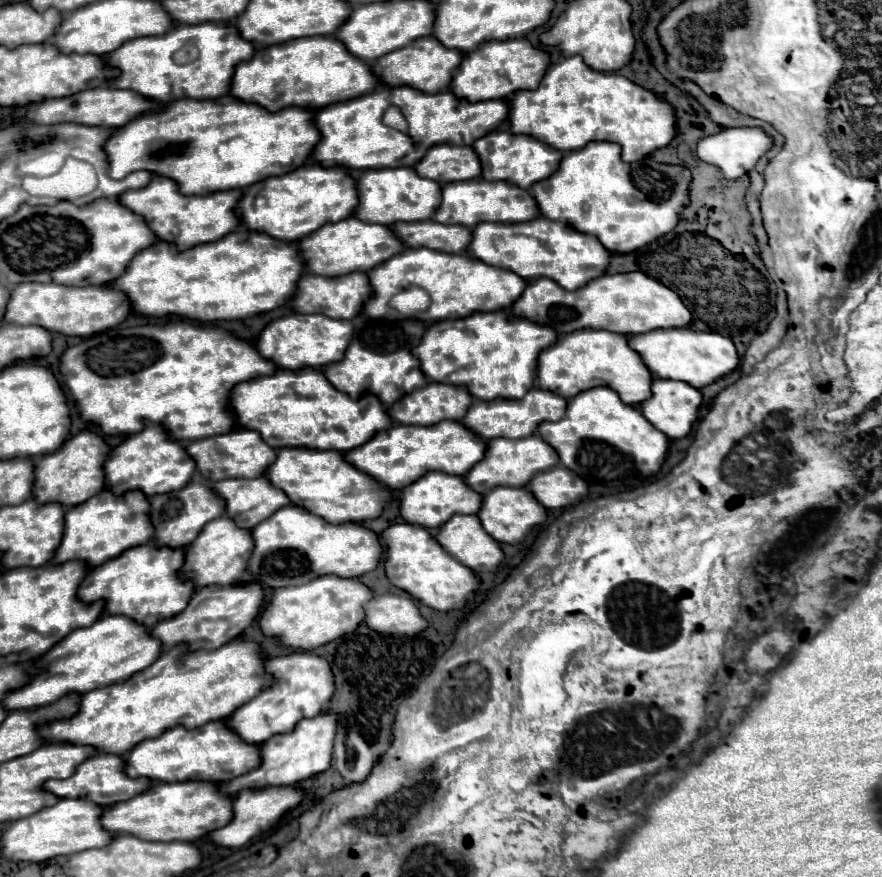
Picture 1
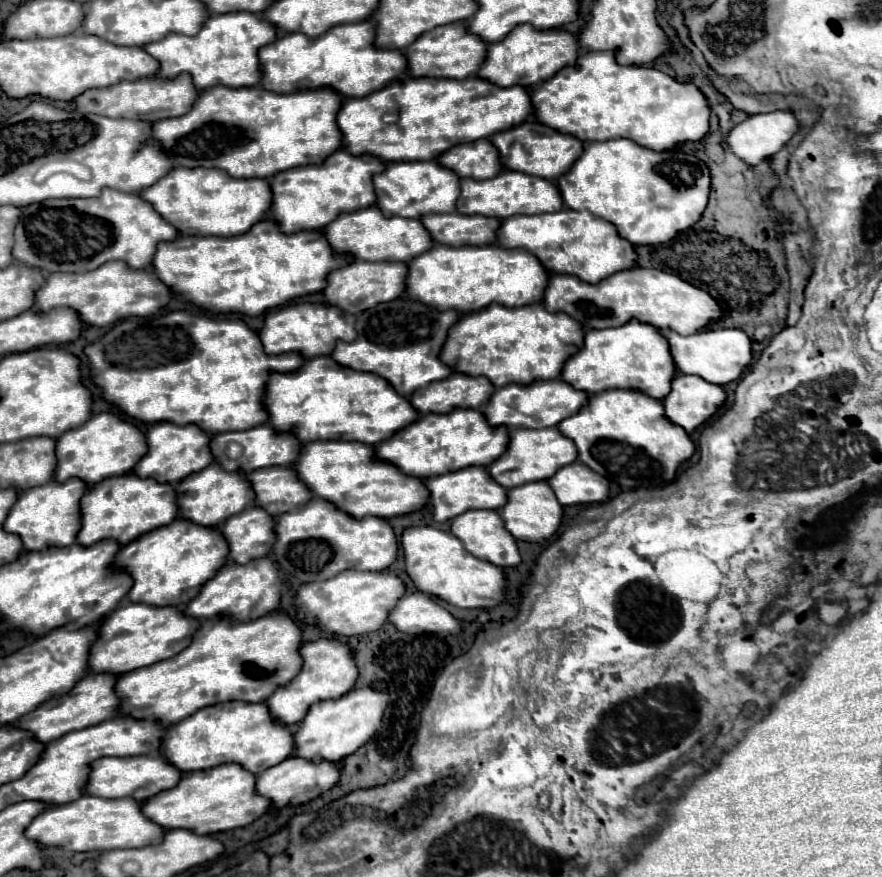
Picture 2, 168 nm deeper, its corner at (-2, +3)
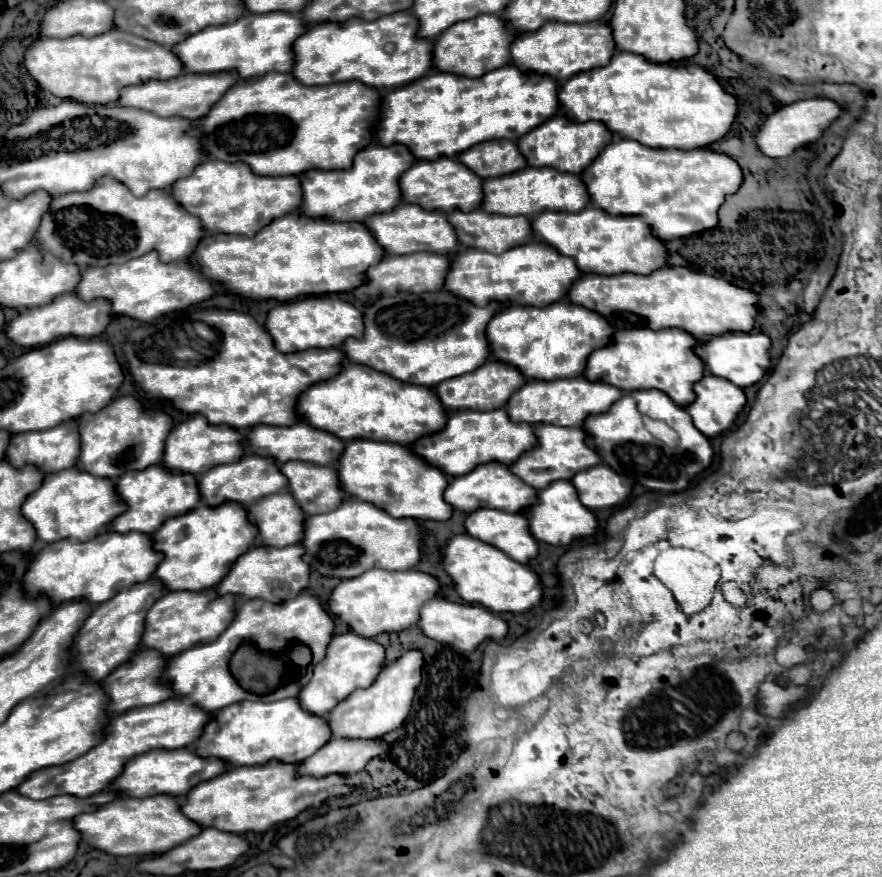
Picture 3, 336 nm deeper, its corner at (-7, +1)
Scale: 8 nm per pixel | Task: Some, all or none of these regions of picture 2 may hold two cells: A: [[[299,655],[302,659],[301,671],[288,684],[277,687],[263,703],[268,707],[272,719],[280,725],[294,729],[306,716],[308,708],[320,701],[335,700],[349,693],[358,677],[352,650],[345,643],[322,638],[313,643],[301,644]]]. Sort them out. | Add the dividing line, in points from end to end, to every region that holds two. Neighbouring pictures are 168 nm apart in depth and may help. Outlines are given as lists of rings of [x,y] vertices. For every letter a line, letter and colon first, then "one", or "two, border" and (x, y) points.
A: one

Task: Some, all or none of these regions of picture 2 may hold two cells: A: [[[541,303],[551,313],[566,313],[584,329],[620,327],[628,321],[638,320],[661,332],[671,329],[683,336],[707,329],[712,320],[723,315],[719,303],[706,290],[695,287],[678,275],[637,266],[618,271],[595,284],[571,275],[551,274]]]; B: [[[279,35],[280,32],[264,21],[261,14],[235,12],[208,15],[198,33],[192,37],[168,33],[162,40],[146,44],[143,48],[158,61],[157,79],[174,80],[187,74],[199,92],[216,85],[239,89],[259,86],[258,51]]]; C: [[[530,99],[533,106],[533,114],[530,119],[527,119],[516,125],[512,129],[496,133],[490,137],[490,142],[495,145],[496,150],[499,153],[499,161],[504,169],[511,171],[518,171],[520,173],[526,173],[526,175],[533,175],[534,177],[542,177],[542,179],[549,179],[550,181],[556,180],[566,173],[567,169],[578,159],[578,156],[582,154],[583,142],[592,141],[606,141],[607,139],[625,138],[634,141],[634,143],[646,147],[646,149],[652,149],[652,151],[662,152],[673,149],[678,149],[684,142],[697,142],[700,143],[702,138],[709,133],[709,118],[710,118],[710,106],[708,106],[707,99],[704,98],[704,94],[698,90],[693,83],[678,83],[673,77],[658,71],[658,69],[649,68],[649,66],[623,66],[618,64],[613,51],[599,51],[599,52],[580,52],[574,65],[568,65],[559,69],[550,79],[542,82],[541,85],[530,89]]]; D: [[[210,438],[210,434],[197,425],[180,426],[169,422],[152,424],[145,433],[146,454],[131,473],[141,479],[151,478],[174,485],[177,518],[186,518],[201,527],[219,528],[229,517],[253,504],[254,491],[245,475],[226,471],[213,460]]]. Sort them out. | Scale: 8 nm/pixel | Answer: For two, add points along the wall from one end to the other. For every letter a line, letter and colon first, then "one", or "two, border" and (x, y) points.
A: one
B: one
C: two, border (532, 118), (560, 132), (571, 134), (582, 142)
D: two, border (214, 461), (196, 472), (191, 472), (174, 485)

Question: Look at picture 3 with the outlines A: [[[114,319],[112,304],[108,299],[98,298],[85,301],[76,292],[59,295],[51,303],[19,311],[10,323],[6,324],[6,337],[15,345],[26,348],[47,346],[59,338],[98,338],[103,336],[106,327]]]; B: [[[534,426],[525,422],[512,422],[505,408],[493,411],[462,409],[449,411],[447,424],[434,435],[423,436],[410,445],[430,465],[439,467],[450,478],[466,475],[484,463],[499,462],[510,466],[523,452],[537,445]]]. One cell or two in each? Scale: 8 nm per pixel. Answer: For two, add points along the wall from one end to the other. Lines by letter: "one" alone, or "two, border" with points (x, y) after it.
A: one
B: one

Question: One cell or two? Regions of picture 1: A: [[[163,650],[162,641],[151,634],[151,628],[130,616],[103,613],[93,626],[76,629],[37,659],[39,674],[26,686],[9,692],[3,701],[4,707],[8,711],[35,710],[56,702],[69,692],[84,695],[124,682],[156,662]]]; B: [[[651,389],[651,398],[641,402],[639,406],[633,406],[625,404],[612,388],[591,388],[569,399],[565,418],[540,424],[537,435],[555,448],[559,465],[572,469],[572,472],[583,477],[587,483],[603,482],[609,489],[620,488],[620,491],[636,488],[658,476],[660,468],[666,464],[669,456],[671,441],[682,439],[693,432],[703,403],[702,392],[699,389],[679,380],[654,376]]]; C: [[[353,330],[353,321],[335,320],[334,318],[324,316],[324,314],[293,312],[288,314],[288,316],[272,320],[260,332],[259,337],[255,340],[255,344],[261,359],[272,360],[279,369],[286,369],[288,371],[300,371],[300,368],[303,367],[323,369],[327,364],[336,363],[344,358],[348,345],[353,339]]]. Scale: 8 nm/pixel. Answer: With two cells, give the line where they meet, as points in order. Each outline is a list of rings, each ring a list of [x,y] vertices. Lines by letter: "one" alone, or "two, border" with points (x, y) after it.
A: one
B: two, border (639, 406), (641, 413), (671, 440)
C: one

